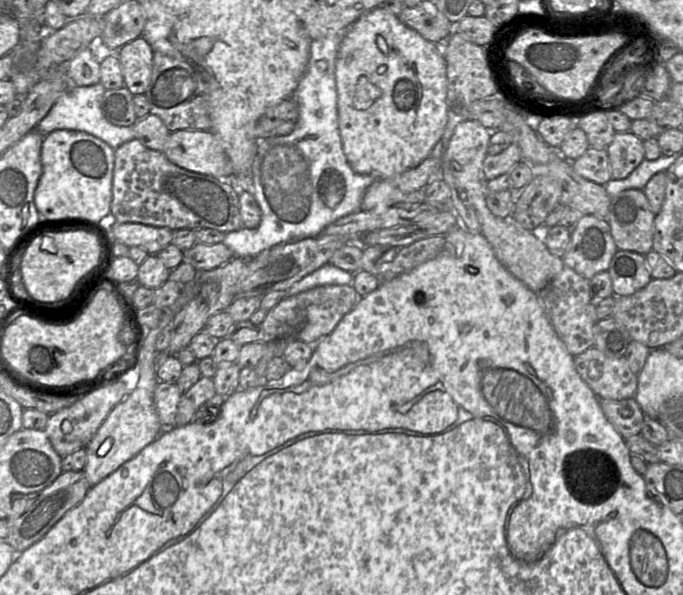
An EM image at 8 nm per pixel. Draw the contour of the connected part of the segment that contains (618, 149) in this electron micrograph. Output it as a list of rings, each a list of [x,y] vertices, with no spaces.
[[[630,131],[616,133],[606,148],[611,177],[628,177],[645,159],[643,140]]]

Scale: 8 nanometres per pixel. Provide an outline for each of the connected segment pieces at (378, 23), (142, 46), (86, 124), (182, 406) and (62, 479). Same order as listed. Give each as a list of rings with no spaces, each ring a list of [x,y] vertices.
[[[376,7],[359,17],[344,32],[337,51],[335,77],[338,93],[338,126],[342,147],[346,159],[355,173],[361,175],[371,174],[377,179],[389,179],[417,167],[430,156],[434,146],[441,140],[447,124],[446,61],[443,57],[443,50],[440,44],[434,44],[433,42],[426,40],[417,31],[400,22],[395,14],[381,7]]]
[[[141,36],[117,52],[124,77],[124,87],[133,95],[145,94],[153,70],[154,50]]]
[[[101,82],[91,86],[71,85],[56,101],[47,116],[38,123],[36,130],[44,136],[58,129],[83,131],[100,138],[113,149],[135,139],[133,126],[116,126],[104,117],[101,110],[101,99],[105,90]]]
[[[201,377],[187,392],[183,393],[172,427],[181,427],[192,422],[200,406],[215,395],[213,379]]]
[[[63,471],[48,487],[40,492],[29,495],[14,495],[13,514],[7,519],[9,526],[9,534],[4,540],[9,543],[16,554],[23,552],[37,541],[39,541],[62,517],[63,515],[78,505],[91,488],[83,471]]]

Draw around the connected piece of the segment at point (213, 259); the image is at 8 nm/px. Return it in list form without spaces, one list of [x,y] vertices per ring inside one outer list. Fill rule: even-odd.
[[[196,243],[183,251],[183,262],[192,265],[198,272],[220,267],[234,257],[233,252],[223,243]]]

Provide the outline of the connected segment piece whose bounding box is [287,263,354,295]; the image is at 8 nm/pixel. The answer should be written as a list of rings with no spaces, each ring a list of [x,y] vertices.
[[[328,263],[306,275],[287,291],[289,295],[294,295],[322,285],[351,285],[353,279],[353,273]]]

